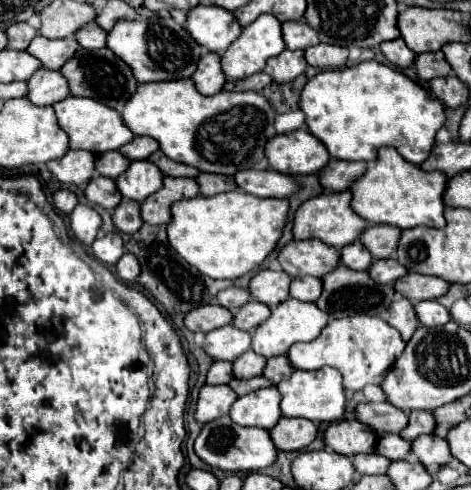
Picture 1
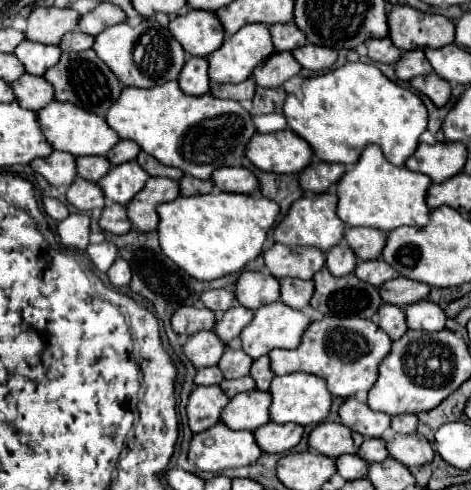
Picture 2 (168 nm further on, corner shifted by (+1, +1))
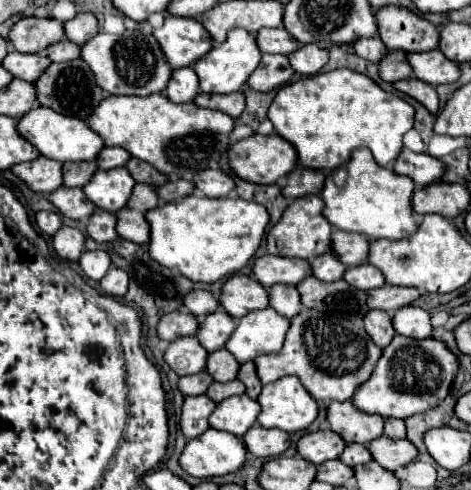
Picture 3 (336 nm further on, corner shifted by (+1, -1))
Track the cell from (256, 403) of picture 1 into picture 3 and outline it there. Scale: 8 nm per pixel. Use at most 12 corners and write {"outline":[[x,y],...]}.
{"outline":[[231,396],[209,426],[241,438],[259,416],[257,400]]}

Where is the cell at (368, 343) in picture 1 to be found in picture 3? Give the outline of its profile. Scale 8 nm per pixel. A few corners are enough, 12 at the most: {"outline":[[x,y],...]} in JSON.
{"outline":[[291,318],[261,384],[297,376],[317,400],[351,400],[379,346],[361,322]]}

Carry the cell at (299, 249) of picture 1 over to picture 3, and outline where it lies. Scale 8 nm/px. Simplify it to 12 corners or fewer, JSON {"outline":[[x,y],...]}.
{"outline":[[265,254],[253,264],[265,288],[295,286],[309,262]]}

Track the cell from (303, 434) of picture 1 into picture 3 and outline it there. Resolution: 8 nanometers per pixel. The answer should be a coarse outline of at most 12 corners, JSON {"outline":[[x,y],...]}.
{"outline":[[253,426],[243,444],[253,456],[271,458],[289,448],[289,434]]}

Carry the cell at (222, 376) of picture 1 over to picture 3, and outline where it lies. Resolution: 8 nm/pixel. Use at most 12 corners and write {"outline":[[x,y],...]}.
{"outline":[[203,372],[179,378],[183,396],[207,392],[213,378]]}

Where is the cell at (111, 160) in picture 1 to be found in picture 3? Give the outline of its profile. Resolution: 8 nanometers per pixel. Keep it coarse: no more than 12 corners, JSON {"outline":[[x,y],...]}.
{"outline":[[95,162],[63,164],[63,186],[83,188]]}

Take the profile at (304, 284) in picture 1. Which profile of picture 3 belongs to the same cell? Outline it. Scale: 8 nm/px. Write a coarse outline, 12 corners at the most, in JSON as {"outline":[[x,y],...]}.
{"outline":[[271,286],[269,306],[285,318],[299,312],[295,286]]}

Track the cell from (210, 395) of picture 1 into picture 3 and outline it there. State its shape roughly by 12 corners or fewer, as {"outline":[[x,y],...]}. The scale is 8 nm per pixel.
{"outline":[[205,394],[185,398],[181,430],[187,440],[209,428],[215,410]]}

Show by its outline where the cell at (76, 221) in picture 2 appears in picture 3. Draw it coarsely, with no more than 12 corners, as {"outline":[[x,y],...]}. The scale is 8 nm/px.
{"outline":[[61,228],[53,250],[61,260],[77,262],[85,236],[77,228]]}

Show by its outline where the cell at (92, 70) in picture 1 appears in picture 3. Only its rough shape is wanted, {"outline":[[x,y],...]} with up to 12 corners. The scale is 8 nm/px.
{"outline":[[77,58],[33,84],[39,106],[87,120],[103,100]]}

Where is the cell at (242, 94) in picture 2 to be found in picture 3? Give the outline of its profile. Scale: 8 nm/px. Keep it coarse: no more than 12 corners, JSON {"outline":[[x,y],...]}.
{"outline":[[197,94],[199,108],[239,118],[245,102],[235,94]]}

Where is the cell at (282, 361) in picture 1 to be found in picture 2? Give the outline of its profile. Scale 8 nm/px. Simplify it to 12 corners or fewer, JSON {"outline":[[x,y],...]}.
{"outline":[[261,356],[251,366],[251,378],[259,390],[269,390],[275,374],[269,356]]}

